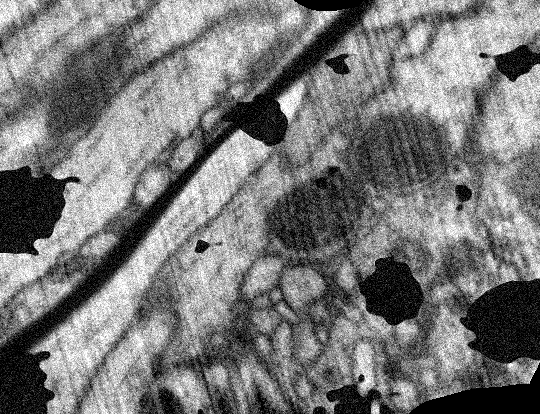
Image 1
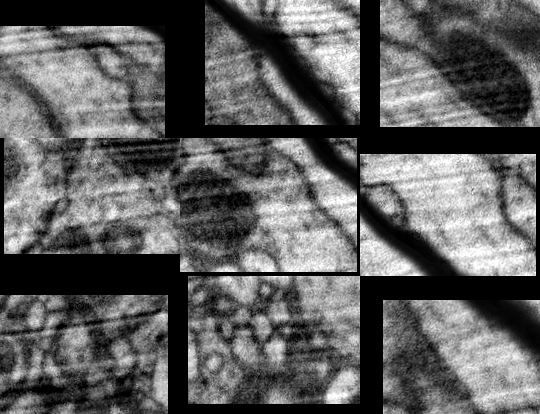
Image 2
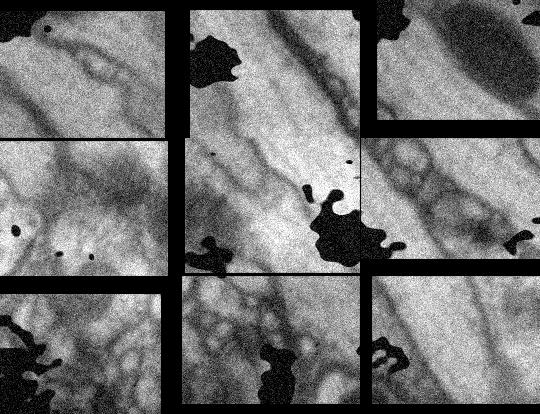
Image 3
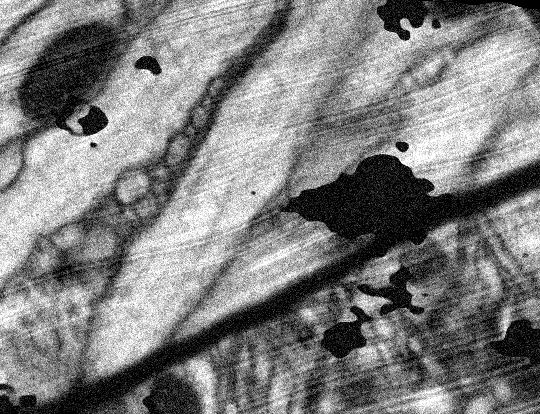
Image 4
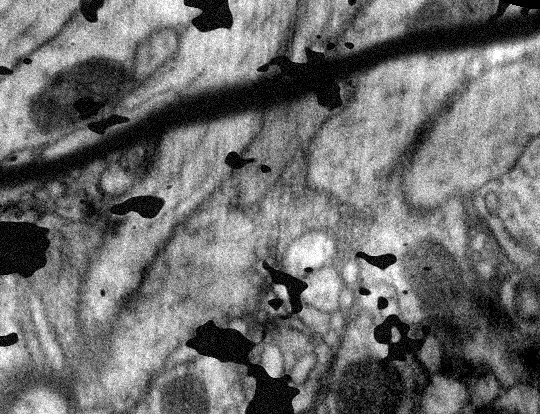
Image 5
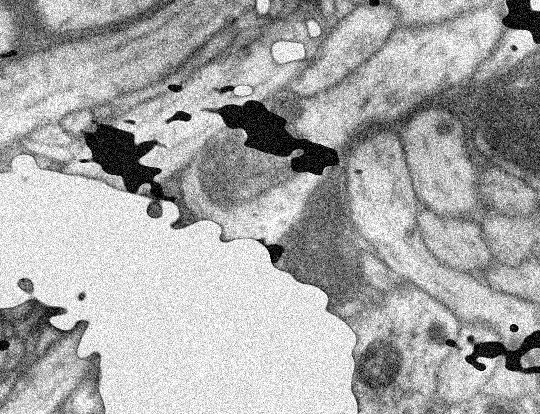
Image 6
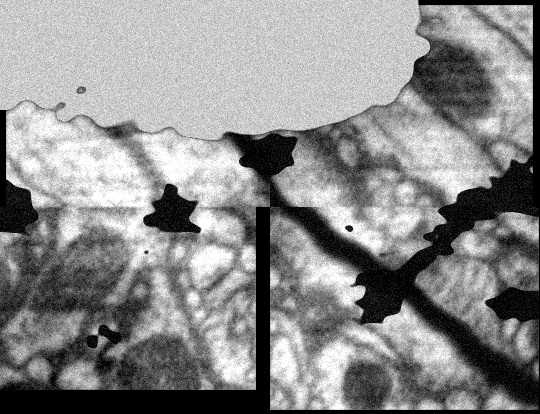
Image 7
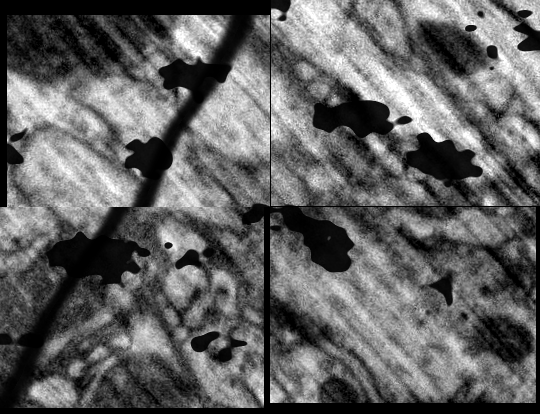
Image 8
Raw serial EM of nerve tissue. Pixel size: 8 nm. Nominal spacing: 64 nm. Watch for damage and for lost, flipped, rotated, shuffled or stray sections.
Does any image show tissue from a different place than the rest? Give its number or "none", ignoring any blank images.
6

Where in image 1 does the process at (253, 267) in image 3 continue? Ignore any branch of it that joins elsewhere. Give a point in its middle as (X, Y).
(263, 274)

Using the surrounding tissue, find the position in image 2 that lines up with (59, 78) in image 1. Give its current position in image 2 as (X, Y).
(509, 60)

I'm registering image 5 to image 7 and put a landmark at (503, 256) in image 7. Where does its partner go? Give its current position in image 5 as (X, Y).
(19, 215)

